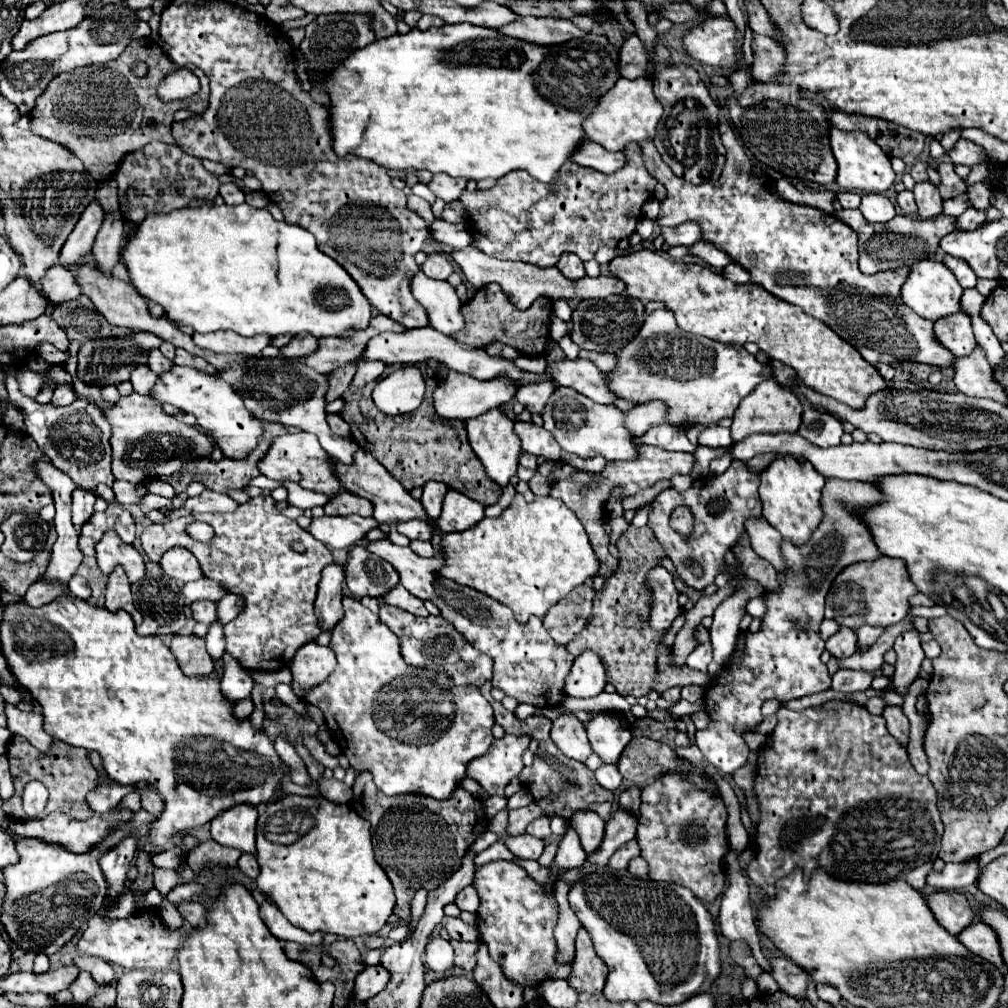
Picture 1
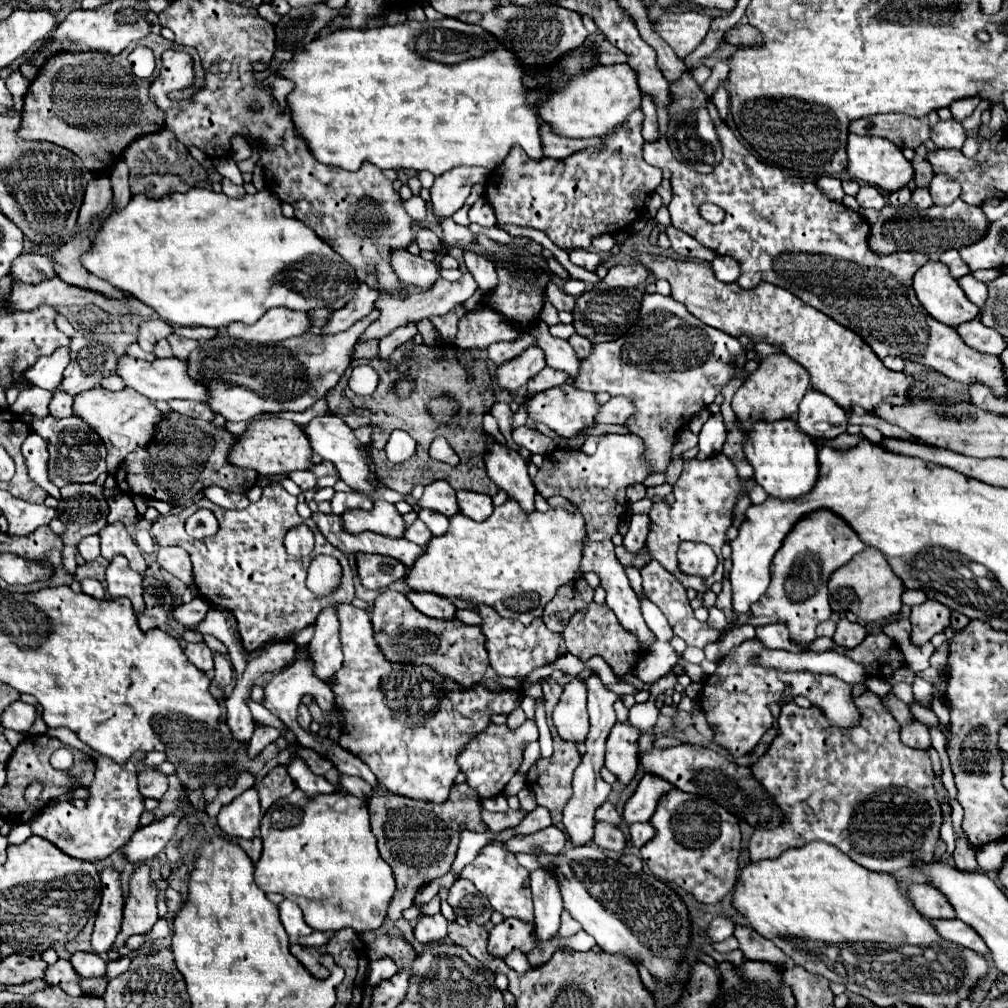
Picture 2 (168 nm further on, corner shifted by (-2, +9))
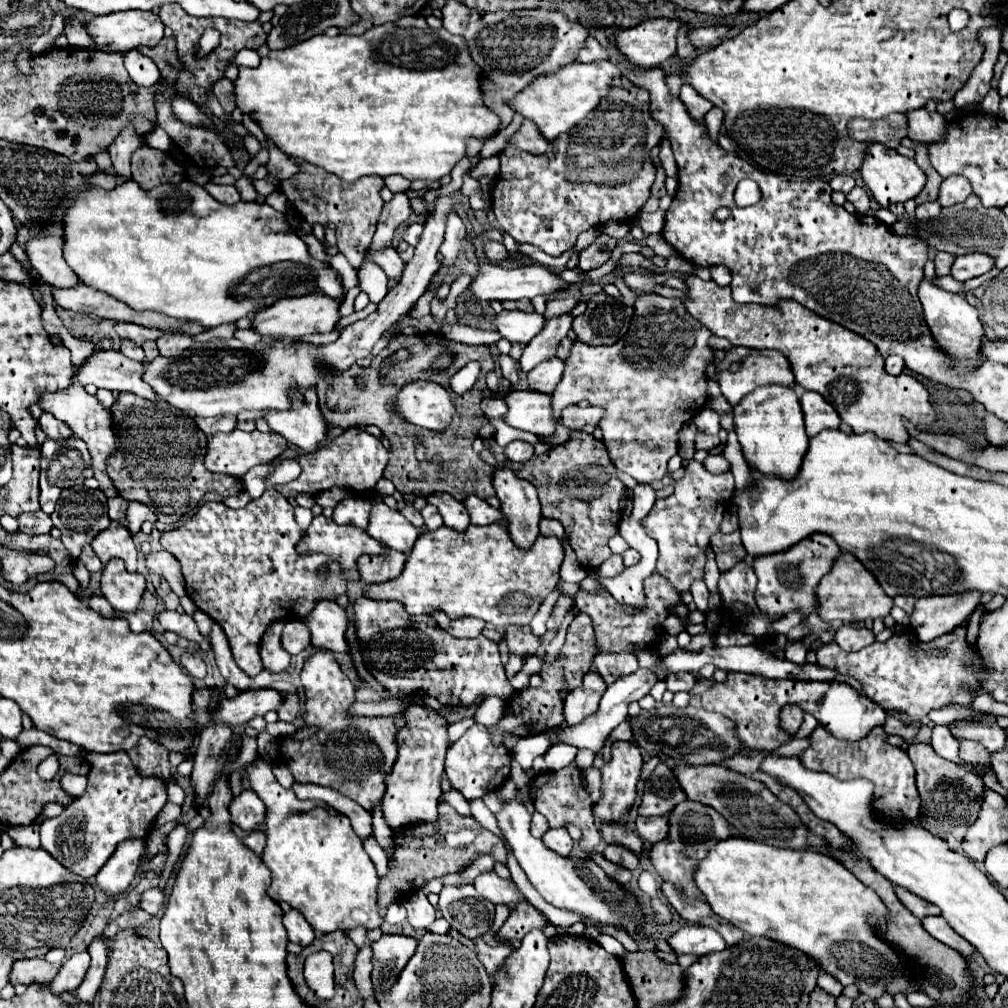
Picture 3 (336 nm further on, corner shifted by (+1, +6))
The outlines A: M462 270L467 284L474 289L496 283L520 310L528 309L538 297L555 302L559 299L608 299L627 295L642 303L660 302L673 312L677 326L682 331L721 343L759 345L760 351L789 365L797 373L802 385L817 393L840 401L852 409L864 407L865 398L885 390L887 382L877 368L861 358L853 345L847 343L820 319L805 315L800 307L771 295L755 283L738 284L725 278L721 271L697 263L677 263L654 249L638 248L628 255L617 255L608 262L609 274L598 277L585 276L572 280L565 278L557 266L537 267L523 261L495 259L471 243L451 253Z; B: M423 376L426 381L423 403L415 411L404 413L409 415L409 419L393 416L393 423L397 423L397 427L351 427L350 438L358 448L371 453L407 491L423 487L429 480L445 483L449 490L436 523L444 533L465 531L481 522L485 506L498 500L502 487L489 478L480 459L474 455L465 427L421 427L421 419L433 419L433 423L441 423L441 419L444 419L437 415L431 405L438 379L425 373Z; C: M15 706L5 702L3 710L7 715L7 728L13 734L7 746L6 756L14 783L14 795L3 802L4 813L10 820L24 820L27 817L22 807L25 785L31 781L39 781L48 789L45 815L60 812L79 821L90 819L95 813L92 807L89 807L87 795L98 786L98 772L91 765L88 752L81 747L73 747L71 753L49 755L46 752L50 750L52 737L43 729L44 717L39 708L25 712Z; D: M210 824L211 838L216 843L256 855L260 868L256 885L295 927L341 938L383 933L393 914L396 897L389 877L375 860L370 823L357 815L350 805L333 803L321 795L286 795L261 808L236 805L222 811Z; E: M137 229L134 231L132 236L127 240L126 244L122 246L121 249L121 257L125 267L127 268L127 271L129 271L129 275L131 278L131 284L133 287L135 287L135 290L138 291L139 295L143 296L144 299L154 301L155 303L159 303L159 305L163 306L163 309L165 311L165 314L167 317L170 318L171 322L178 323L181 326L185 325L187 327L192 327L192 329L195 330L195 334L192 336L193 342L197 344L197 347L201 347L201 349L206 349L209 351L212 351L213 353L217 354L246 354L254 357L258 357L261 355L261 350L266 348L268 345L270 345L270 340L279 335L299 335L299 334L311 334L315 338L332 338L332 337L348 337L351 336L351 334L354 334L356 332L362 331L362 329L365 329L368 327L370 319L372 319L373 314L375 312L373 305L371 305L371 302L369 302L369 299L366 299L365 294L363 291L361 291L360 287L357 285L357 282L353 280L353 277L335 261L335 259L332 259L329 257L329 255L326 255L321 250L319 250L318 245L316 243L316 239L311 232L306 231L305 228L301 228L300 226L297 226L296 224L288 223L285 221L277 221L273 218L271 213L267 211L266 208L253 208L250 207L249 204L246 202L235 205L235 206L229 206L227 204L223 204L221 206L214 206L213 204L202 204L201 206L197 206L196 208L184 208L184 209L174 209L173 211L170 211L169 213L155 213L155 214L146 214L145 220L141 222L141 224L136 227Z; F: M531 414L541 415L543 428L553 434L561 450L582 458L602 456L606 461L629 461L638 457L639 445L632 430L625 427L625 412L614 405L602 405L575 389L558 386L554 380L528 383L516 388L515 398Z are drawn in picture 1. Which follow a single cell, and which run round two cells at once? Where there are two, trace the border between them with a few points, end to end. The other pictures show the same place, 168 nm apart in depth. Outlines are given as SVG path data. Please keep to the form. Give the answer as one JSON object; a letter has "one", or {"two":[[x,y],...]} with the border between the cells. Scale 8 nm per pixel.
{"A":{"two":[[609,273],[612,273],[625,285],[625,294]]},"B":{"two":[[449,488],[459,490],[470,498],[479,501],[484,506]]},"C":{"two":[[13,734],[20,734],[37,749],[45,752]]},"D":{"two":[[259,808],[255,823],[256,854]]},"E":{"two":[[196,333],[230,329],[243,336],[251,337],[264,333],[272,337]]},"F":{"two":[[557,385],[548,397],[541,414]]}}

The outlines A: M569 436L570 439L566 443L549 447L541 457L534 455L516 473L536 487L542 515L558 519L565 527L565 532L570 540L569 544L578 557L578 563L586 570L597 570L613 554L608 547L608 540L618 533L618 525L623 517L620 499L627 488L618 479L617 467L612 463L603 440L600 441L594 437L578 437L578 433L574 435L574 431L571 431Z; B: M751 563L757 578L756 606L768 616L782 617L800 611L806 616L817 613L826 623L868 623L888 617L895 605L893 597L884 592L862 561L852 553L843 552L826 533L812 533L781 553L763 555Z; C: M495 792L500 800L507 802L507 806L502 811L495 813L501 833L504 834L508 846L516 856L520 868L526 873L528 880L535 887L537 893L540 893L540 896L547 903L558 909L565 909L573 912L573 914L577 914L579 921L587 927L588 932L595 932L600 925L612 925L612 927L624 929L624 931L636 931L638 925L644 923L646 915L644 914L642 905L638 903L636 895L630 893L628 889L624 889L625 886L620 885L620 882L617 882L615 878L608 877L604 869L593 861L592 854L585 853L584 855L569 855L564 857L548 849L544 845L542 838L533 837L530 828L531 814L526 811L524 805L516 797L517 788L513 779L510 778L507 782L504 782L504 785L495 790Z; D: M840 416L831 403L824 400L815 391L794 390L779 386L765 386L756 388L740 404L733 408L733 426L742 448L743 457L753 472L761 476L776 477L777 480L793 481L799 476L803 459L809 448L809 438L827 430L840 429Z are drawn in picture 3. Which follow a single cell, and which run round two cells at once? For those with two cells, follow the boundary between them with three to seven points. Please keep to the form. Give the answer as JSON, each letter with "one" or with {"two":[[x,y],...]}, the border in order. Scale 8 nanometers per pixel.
{"A":"one","B":{"two":[[843,552],[815,587],[815,593],[819,602],[819,613]]},"C":"one","D":{"two":[[800,393],[798,396],[799,405],[804,429],[809,437]]}}

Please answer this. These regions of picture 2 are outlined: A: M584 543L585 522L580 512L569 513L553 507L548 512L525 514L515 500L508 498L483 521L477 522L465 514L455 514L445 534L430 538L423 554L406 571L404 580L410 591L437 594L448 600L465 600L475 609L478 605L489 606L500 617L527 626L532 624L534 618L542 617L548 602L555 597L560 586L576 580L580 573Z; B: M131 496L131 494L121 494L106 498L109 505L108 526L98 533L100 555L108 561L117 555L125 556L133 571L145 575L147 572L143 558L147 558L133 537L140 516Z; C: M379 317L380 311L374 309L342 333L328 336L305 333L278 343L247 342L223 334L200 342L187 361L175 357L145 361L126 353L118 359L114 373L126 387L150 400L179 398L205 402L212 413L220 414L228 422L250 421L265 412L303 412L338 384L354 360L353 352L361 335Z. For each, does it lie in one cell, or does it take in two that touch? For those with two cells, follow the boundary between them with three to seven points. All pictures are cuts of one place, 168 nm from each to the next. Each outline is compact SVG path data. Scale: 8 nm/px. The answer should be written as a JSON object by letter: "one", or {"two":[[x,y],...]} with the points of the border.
{"A":"one","B":{"two":[[108,523],[119,520],[132,534]]},"C":{"two":[[186,361],[187,374],[205,388],[205,401]]}}

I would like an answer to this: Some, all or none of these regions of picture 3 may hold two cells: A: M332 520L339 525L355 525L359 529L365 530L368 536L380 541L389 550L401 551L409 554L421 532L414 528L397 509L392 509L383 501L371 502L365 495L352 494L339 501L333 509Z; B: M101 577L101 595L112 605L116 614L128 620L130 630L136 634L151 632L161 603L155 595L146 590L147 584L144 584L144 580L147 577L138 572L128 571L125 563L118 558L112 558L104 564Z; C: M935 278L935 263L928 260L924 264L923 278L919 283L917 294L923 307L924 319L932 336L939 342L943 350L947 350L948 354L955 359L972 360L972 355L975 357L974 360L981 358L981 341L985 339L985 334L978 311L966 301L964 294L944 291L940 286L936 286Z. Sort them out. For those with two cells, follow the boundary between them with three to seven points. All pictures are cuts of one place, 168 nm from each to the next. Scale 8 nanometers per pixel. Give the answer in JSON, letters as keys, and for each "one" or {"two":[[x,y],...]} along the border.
{"A":{"two":[[373,502],[368,513],[366,529]]},"B":{"two":[[145,589],[137,608],[134,611],[120,614]]},"C":"one"}

